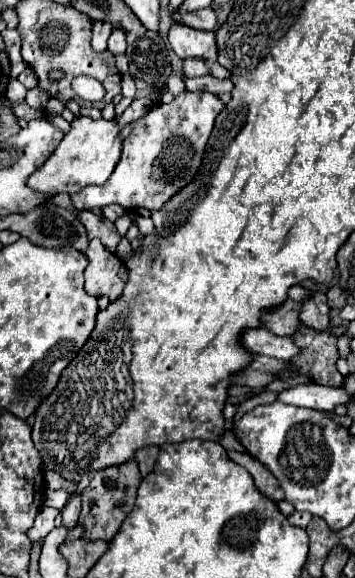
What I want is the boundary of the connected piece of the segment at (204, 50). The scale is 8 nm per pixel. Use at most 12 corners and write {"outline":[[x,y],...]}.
{"outline":[[174,23],[168,41],[182,59],[218,61],[216,33]]}

